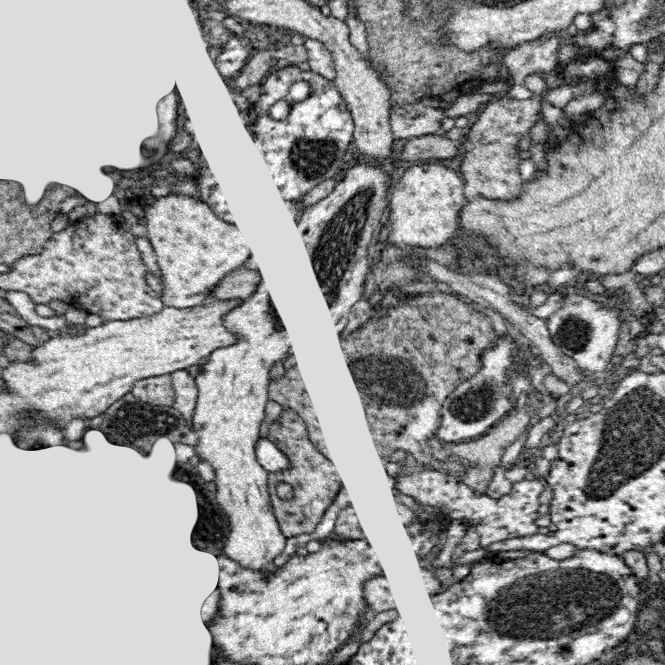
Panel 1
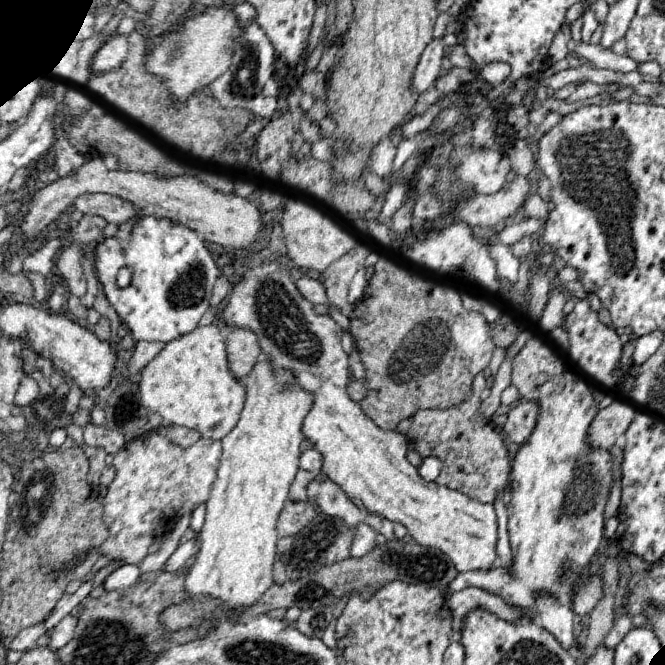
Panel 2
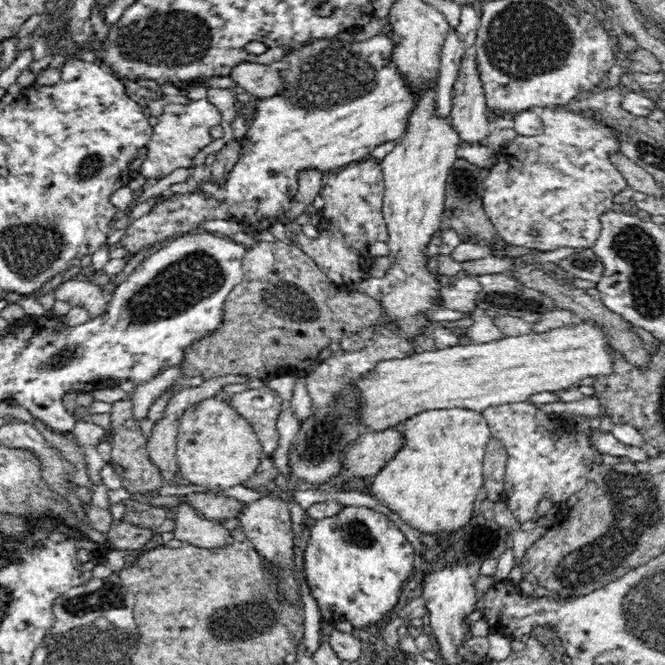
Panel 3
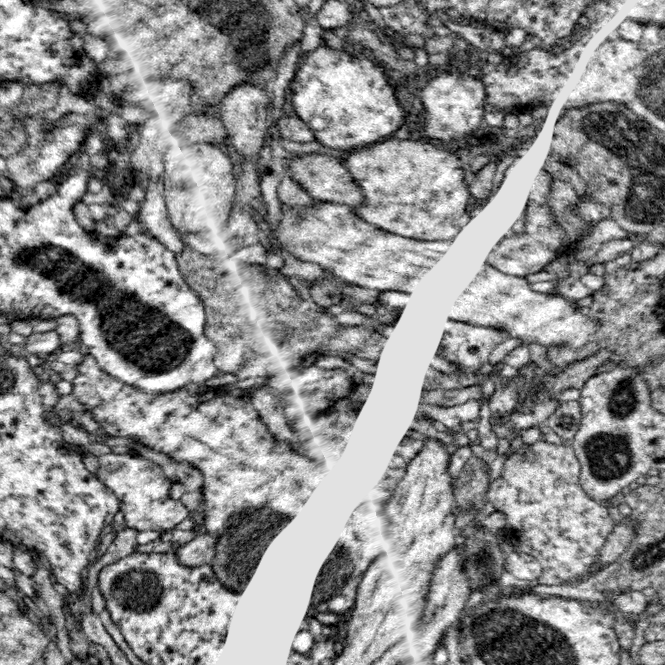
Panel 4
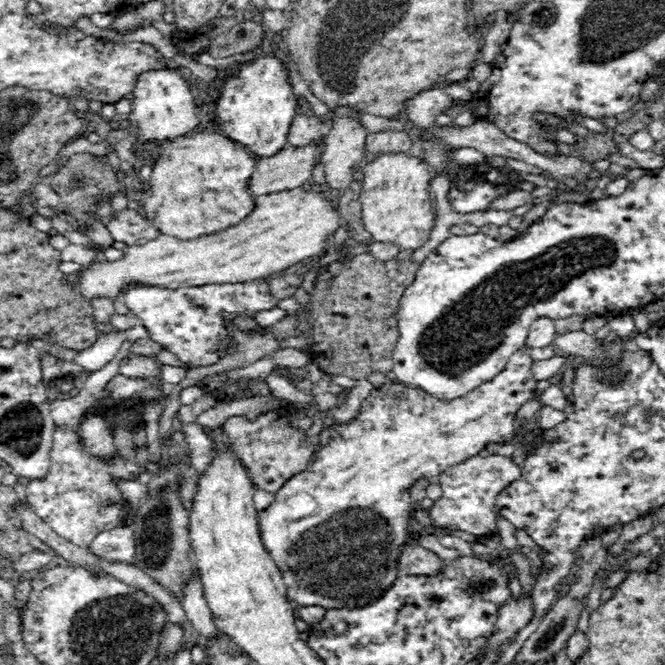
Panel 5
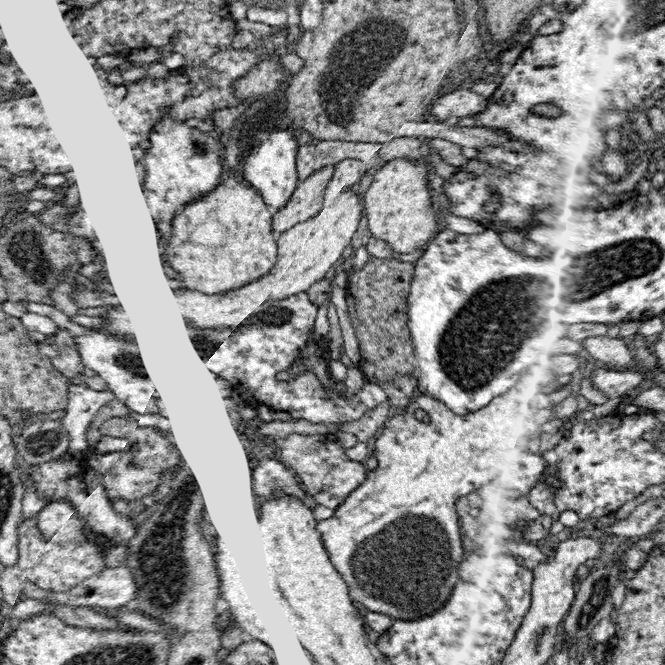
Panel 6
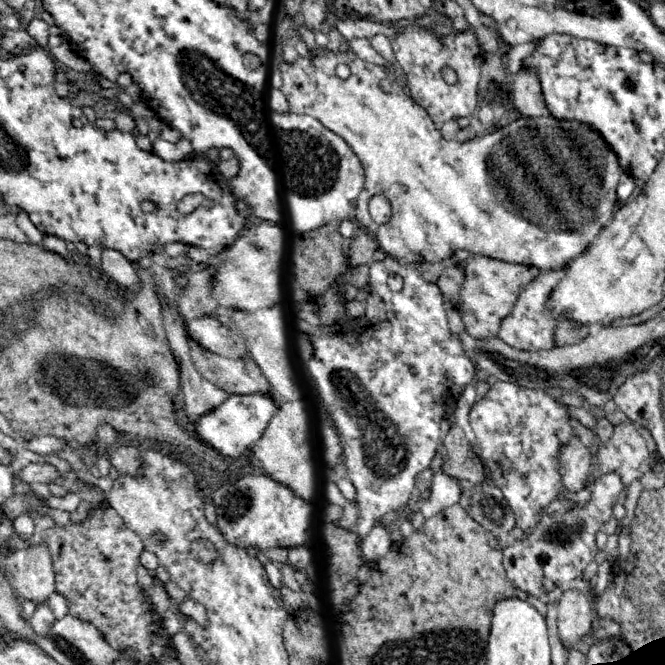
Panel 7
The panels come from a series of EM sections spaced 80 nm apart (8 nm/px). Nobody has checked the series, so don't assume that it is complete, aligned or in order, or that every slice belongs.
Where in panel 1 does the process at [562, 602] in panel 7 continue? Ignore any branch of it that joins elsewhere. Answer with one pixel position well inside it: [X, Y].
[82, 377]

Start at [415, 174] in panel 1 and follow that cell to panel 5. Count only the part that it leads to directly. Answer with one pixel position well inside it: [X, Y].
[395, 203]

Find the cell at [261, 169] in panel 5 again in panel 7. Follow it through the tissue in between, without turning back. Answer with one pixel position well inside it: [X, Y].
[241, 376]

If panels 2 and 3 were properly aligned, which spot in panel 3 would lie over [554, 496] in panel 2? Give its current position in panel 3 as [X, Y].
[362, 102]

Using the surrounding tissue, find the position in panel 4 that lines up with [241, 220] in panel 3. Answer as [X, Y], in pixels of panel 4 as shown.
[211, 401]

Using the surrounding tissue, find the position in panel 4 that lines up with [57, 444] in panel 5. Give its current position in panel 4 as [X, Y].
[570, 474]

